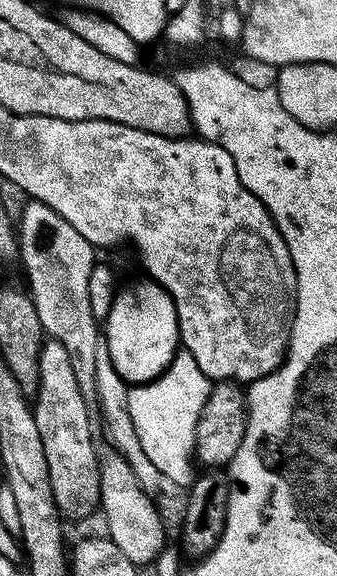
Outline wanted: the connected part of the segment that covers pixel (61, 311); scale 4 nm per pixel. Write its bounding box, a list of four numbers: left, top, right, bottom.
[19,199,103,401]

